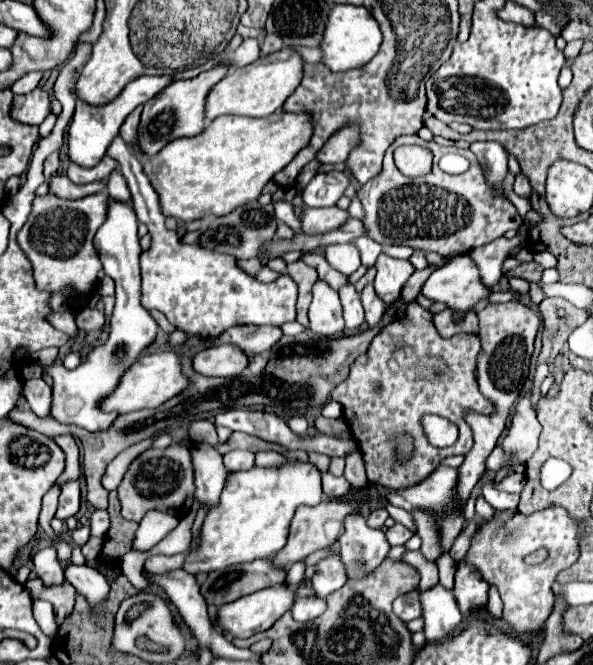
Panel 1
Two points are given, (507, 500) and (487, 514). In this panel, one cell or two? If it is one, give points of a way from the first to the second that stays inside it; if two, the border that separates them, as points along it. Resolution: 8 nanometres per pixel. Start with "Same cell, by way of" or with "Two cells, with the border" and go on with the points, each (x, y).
Two cells, with the border (483, 495), (483, 498), (485, 498), (485, 500), (487, 500), (487, 502), (491, 504), (493, 508), (496, 509)

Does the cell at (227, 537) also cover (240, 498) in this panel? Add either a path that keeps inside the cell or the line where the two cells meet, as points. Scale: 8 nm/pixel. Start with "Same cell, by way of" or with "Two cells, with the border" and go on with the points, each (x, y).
Same cell, by way of (236, 518)

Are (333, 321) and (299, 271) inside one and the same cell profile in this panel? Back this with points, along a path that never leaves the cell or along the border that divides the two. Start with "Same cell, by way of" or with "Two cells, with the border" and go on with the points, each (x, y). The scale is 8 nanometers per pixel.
Two cells, with the border (308, 327), (308, 309), (310, 308), (312, 302), (312, 287), (318, 279)

